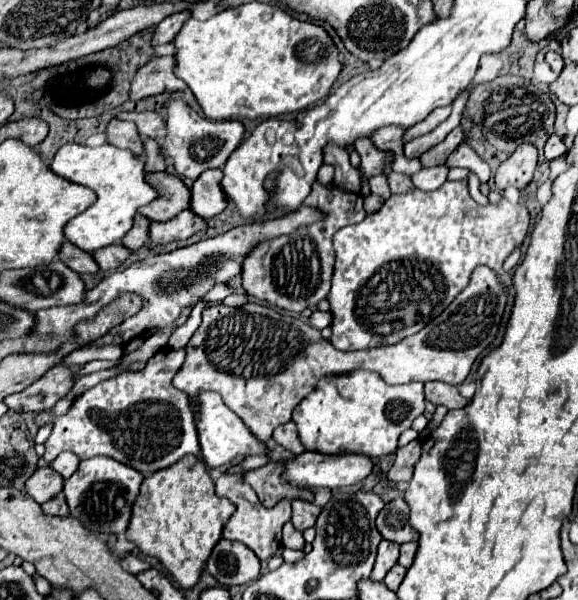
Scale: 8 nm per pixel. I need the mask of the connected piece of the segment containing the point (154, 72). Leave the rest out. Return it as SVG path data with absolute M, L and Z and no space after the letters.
M173 41L157 46L155 51L157 56L135 72L131 80L129 100L141 100L151 94L175 92L187 88L187 84L183 84L183 80L175 76L175 60L172 55L175 55L176 48Z

